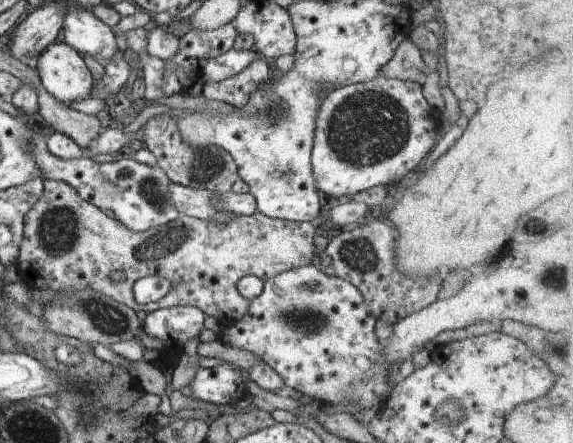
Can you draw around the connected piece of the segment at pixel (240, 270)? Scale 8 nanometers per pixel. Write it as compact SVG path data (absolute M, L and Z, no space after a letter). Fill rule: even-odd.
M43 181L44 193L23 221L23 239L20 245L16 266L24 279L34 279L39 284L49 286L53 290L59 290L60 283L51 285L52 279L66 281L66 288L92 287L93 291L112 297L118 303L130 307L132 311L144 311L147 315L161 308L175 306L193 306L200 309L205 316L214 317L220 327L232 326L244 313L248 311L250 300L240 295L237 283L245 276L253 275L263 282L278 273L289 271L302 265L317 263L315 256L314 236L321 230L314 228L310 222L294 222L281 218L270 218L256 212L252 216L243 216L236 213L230 216L226 222L217 219L197 219L179 215L165 225L150 227L146 232L131 231L118 219L108 217L102 209L88 203L64 181ZM112 273L124 273L124 279L112 280ZM160 275L168 281L172 281L172 289L169 293L154 304L140 305L136 303L133 295L134 283L138 279Z

